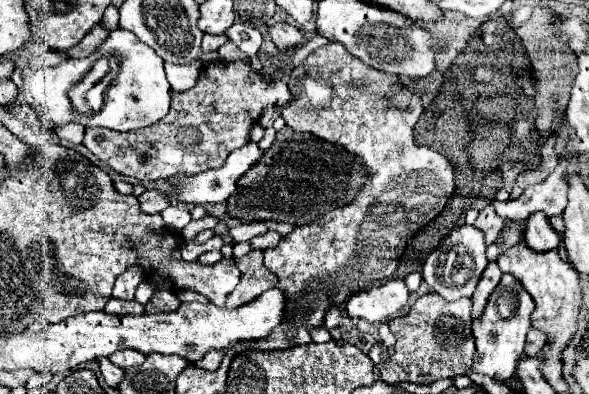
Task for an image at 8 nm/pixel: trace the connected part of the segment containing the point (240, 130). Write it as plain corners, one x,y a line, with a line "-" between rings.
218,62
202,68
194,88
186,92
172,92
170,112
162,122
124,134
104,128
86,128
82,144
114,172
142,182
170,178
174,174
194,176
204,170
220,168
230,152
248,142
250,128
260,118
262,110
276,106
282,108
288,100
288,86
280,80
268,84
262,78
262,72
252,70
250,62

